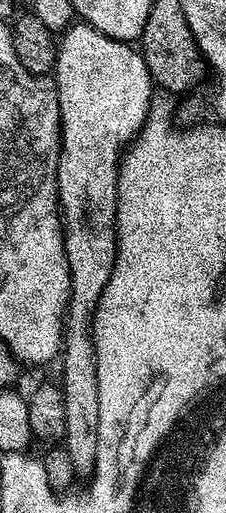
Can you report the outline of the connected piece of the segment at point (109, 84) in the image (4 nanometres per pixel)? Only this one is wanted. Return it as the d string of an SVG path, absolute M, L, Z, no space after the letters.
M74 22L65 29L64 32L60 33L59 36L59 47L57 49L57 63L55 65L55 83L57 86L57 94L59 96L59 114L61 115L61 153L59 154L59 162L57 163L57 202L59 205L59 211L61 214L61 222L65 229L65 257L69 263L69 273L71 274L71 290L72 294L69 295L69 305L65 311L65 334L61 342L61 351L59 353L59 365L61 364L61 380L59 379L59 387L63 394L63 414L65 415L65 438L63 441L63 447L71 454L71 462L73 463L73 471L78 477L88 477L93 471L95 462L97 461L97 427L99 426L99 374L97 373L97 355L95 354L95 346L93 345L93 315L97 309L97 303L99 298L103 294L103 286L107 286L107 278L111 278L111 270L115 266L115 258L117 257L117 179L119 178L119 170L121 169L121 158L123 153L128 149L129 145L132 144L133 139L137 137L138 132L145 124L145 119L149 117L149 105L155 96L155 85L153 79L149 77L149 71L145 65L144 58L141 57L140 51L132 43L116 40L115 38L107 38L107 34L103 34L99 30L95 30L89 24L84 22Z

